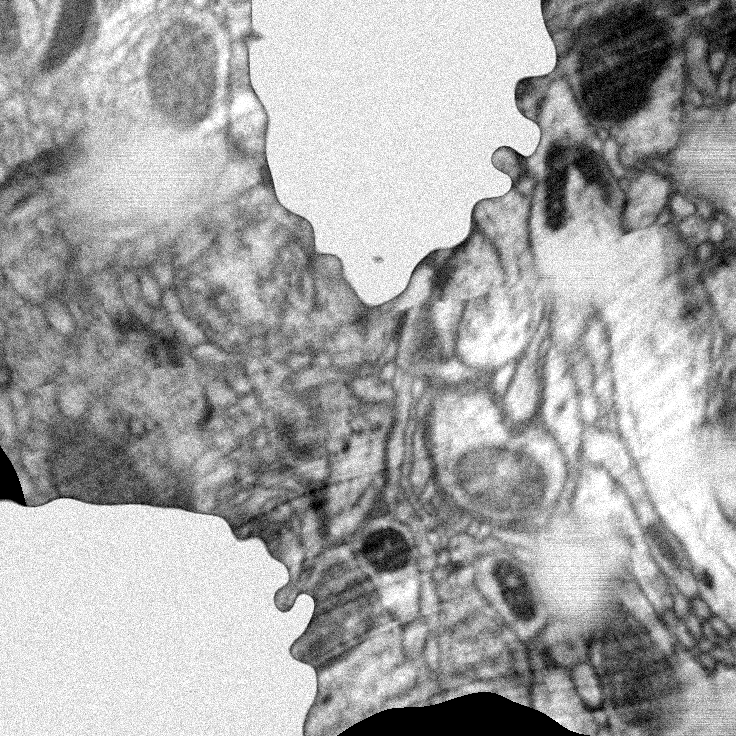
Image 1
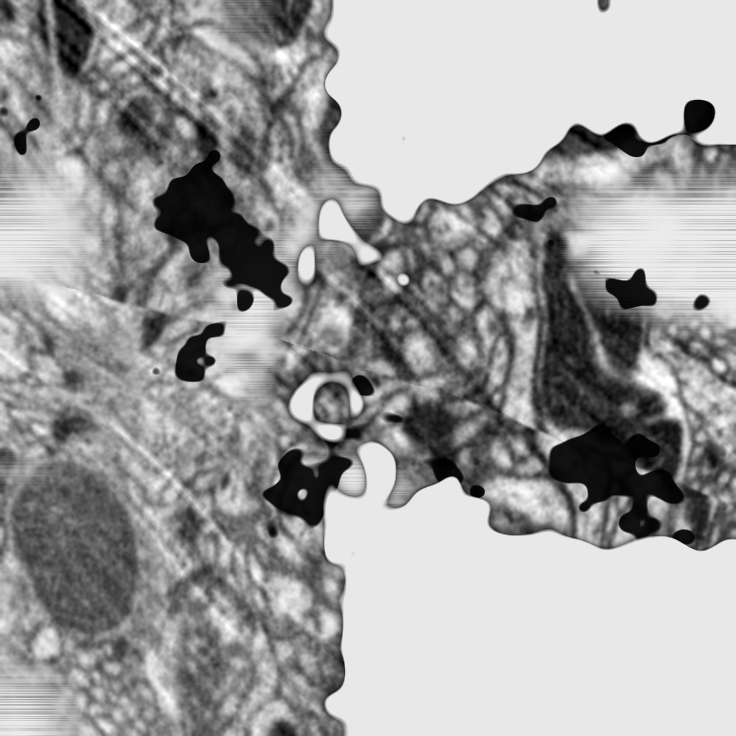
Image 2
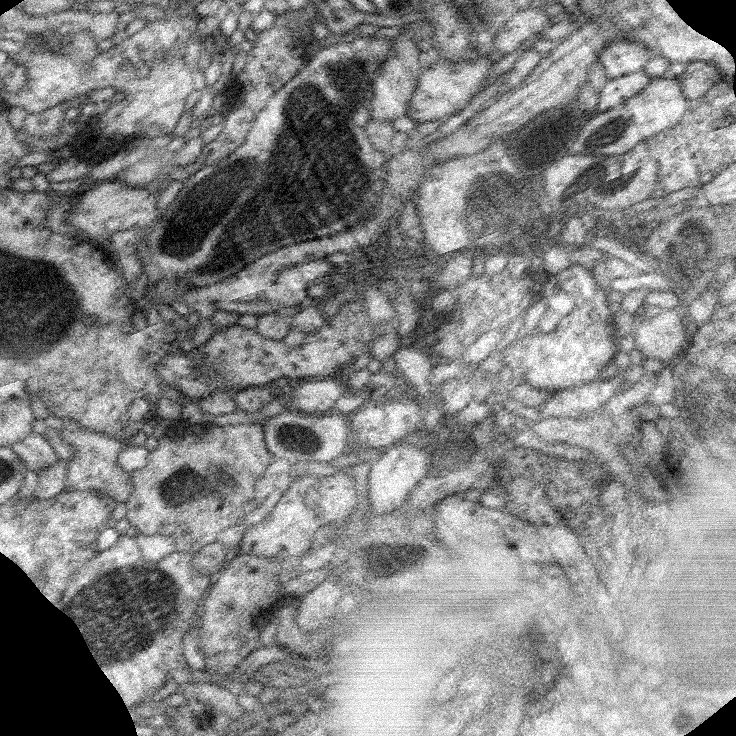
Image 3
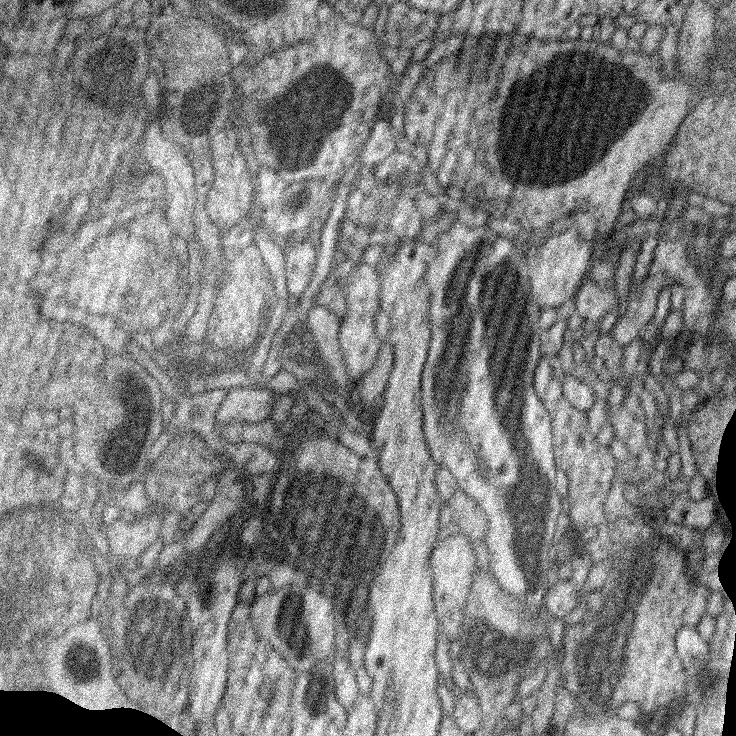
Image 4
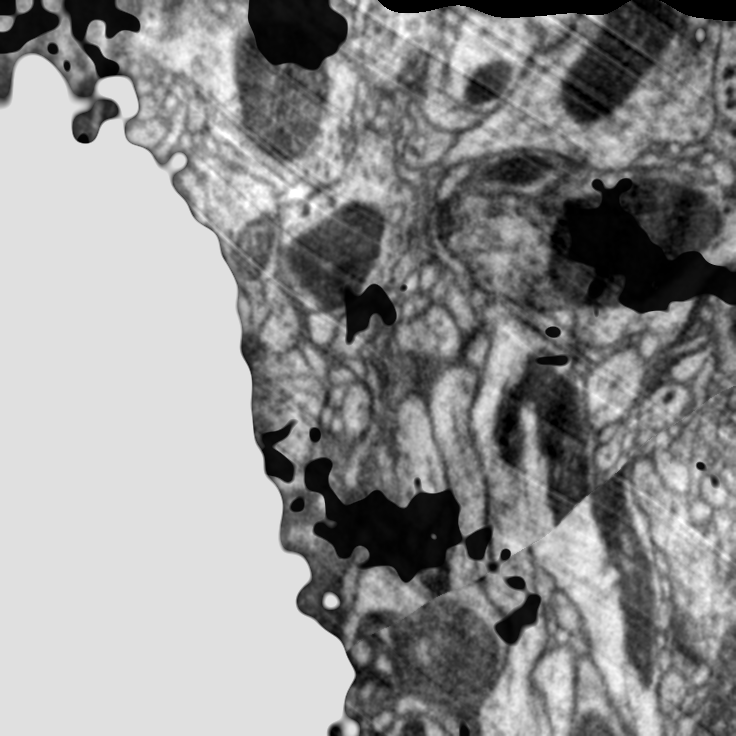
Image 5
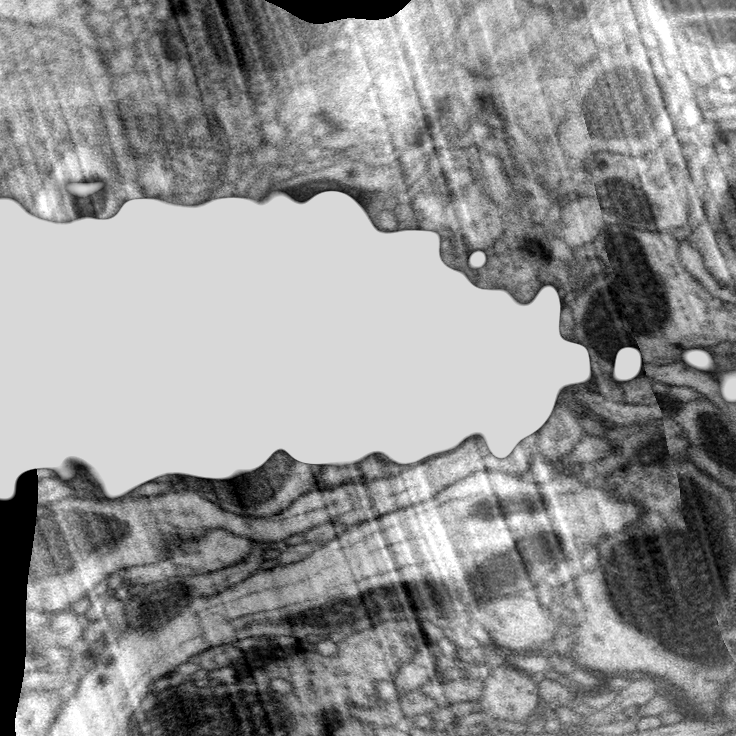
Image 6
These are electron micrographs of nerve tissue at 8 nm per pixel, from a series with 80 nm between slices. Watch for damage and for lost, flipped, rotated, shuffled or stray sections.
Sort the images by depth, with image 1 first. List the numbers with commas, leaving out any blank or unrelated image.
1, 6, 5, 4, 2, 3

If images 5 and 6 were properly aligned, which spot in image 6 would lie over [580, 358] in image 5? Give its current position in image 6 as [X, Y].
[551, 583]

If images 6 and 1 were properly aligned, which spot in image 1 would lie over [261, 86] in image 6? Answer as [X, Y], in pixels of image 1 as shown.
[176, 499]

